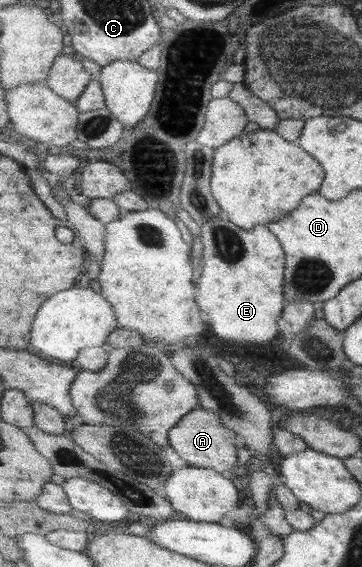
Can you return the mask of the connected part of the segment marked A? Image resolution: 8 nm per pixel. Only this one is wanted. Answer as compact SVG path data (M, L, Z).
M200 408L189 412L172 432L169 432L169 444L192 467L213 468L218 472L235 470L238 462L236 448L237 432L228 428L223 420L211 410Z

